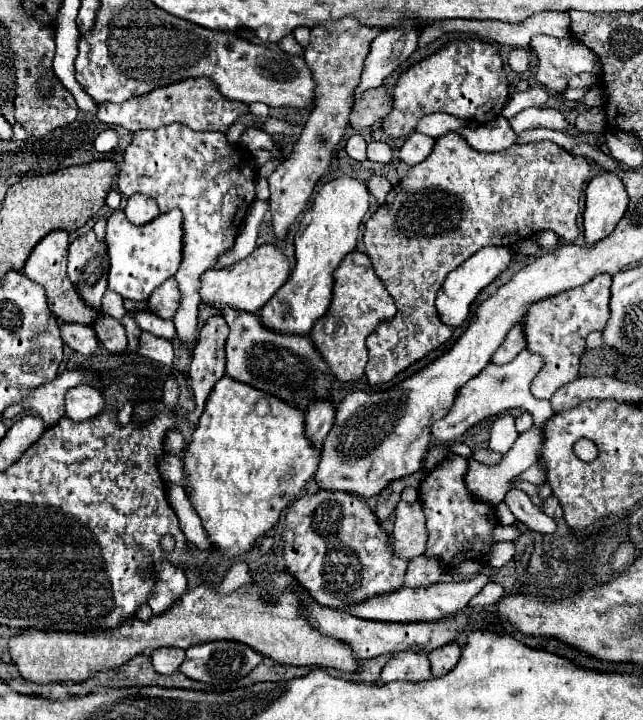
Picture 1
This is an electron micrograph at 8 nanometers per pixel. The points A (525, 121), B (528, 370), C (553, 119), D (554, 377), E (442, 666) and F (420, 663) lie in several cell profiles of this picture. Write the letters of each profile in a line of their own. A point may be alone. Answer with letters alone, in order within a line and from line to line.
A C
B
D
E
F

